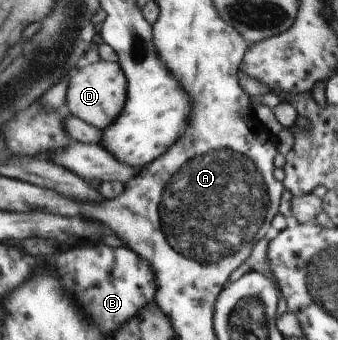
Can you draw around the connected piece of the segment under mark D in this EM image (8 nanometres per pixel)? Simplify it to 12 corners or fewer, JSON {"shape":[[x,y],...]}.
{"shape":[[85,62],[70,75],[70,114],[103,130],[120,115],[120,64]]}

